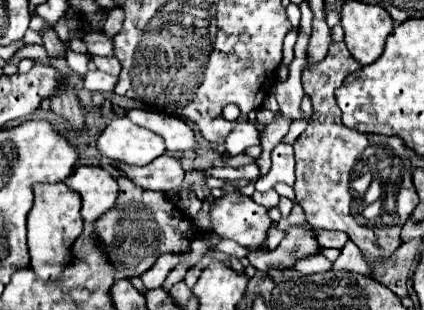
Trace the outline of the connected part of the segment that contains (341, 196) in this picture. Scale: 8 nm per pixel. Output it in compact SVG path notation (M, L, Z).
M344 41L330 43L328 55L322 61L304 69L302 85L304 85L304 91L312 97L312 107L316 111L316 117L308 123L306 131L294 143L294 153L296 153L294 193L296 193L296 201L302 205L310 225L344 231L366 257L378 259L378 257L386 257L398 249L398 245L402 243L402 239L400 239L402 229L394 229L392 223L390 225L372 225L372 227L360 225L350 211L348 181L352 177L354 165L360 159L360 153L370 145L370 141L368 141L368 135L364 135L356 129L348 129L340 121L340 107L336 105L334 89L338 89L342 85L342 81L356 69L360 69L360 63L356 63L356 59L350 55Z

